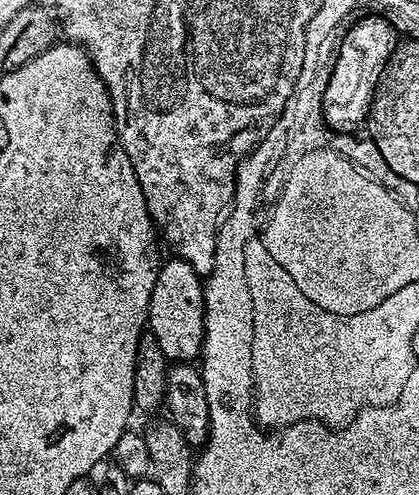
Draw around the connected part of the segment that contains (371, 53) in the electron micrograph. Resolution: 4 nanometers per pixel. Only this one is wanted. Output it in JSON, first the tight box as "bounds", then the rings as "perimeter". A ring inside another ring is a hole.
{"bounds":[320,16,397,132],"perimeter":[[[365,16],[353,25],[338,41],[336,53],[330,65],[330,78],[320,100],[320,113],[326,124],[335,132],[352,131],[370,113],[375,88],[395,49],[397,35],[392,26],[379,16]]]}

